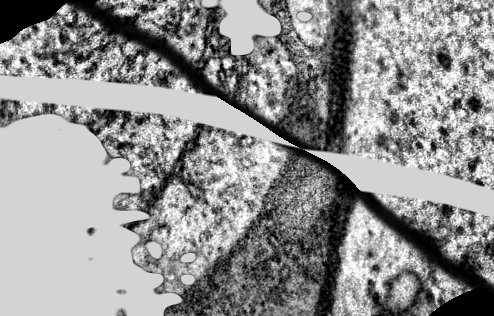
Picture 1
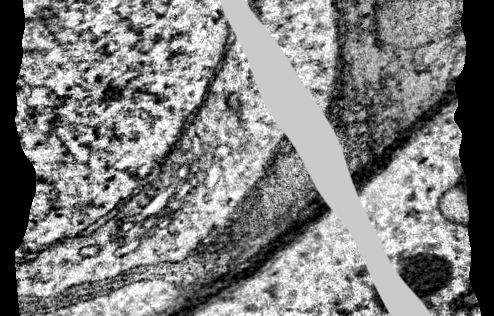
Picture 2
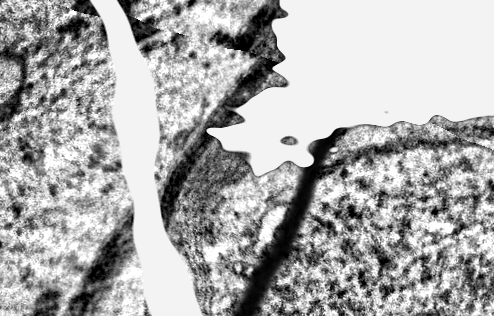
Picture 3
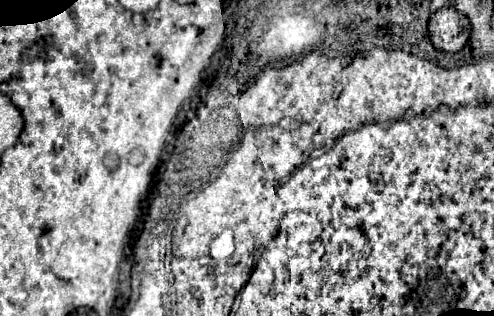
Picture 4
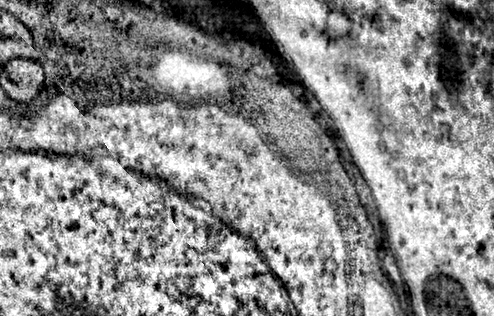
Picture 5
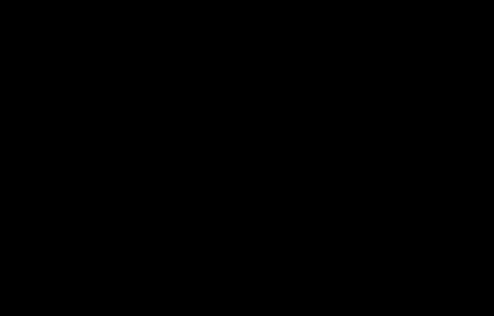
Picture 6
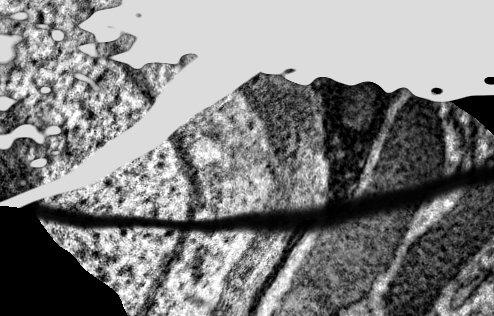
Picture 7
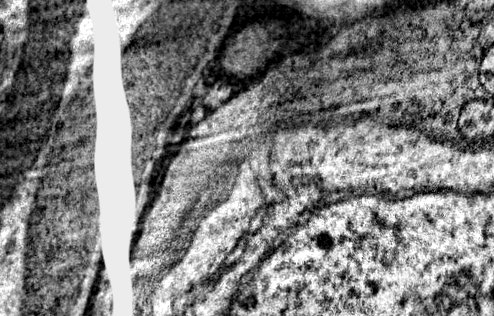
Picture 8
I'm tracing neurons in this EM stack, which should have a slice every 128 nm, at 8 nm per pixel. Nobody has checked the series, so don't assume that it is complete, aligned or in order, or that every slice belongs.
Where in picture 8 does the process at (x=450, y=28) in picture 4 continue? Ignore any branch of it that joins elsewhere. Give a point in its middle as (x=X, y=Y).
(x=479, y=118)

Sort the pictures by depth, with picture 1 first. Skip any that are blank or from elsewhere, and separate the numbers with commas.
1, 2, 3, 4, 5, 7, 8

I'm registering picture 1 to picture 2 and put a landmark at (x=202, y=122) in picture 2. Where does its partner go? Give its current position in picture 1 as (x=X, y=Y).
(x=204, y=151)

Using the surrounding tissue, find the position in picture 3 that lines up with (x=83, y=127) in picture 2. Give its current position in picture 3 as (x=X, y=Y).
(x=316, y=298)

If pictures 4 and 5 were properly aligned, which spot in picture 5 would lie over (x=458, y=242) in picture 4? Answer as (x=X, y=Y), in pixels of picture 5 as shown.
(x=40, y=277)

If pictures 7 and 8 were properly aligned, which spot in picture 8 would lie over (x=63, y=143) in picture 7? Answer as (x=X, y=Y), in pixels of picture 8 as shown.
(x=399, y=279)

